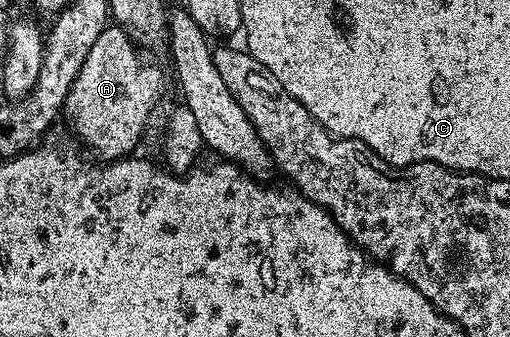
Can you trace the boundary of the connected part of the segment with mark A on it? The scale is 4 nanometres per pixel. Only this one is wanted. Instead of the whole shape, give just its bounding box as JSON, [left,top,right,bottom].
[63,27,163,160]

